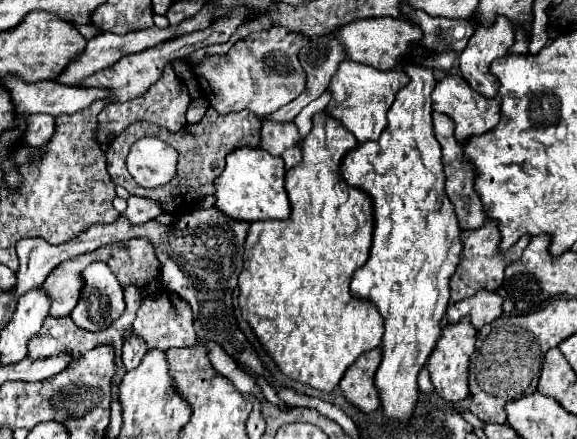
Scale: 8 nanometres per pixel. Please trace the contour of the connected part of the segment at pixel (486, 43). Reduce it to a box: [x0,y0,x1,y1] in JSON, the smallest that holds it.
[460,16,514,98]

